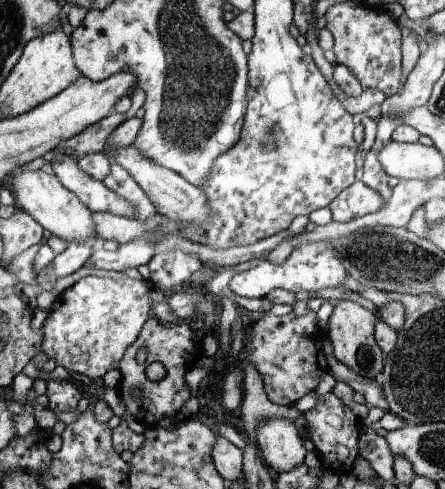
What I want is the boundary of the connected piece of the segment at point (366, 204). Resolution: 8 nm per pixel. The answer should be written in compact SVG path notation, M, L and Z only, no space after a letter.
M355 181L349 188L340 192L328 206L333 221L338 223L348 223L369 213L376 213L383 207L382 196L361 181Z

